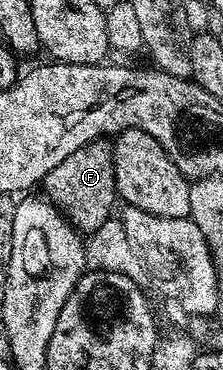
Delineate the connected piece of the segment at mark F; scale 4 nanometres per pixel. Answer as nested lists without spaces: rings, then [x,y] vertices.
[[[110,138],[94,139],[92,143],[81,145],[74,153],[69,153],[61,165],[53,168],[41,184],[42,194],[47,202],[71,220],[71,226],[84,236],[91,236],[101,228],[107,219],[112,218],[111,211],[117,204],[115,189],[115,153]]]

